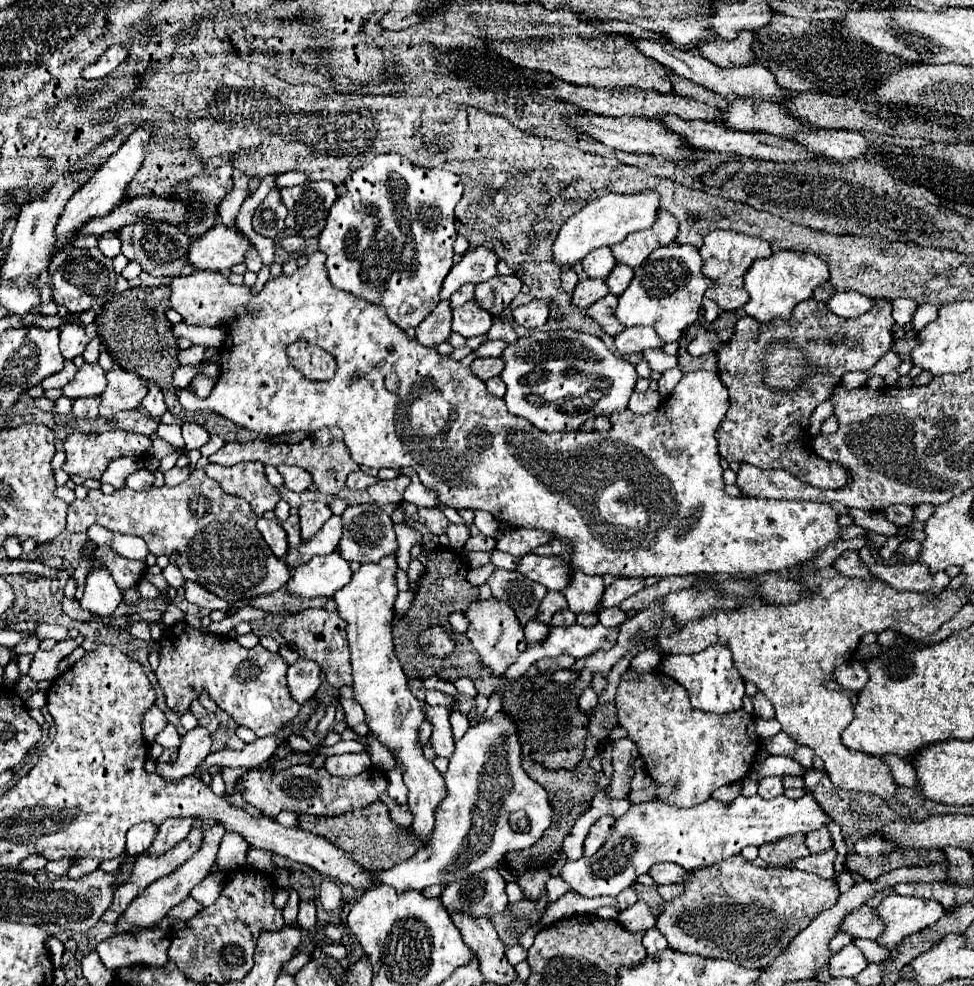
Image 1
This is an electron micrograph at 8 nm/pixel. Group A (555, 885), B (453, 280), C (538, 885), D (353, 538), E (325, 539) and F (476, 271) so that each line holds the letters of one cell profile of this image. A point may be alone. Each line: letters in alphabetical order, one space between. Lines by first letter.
A
B F
C
D
E

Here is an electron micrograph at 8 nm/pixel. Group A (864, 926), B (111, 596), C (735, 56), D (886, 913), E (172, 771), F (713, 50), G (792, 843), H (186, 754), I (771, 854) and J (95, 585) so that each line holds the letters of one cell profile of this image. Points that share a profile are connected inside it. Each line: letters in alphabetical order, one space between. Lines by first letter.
A
B J
C F
D
E H
G I

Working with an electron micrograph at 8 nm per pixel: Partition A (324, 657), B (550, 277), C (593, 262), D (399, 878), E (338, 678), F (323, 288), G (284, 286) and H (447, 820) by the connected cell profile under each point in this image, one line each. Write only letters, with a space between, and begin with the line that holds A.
A E
B
C
D H
F G

